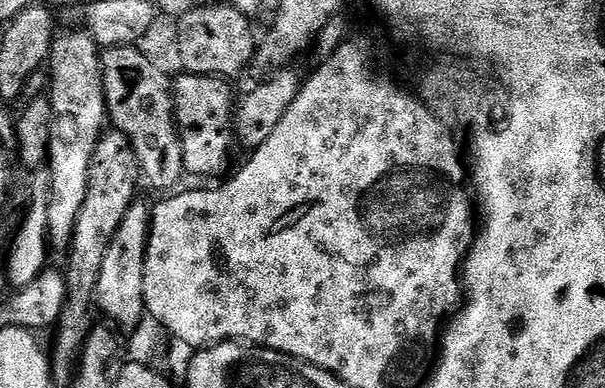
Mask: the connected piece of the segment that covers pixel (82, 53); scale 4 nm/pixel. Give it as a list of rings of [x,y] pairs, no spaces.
[[[86,29],[60,33],[51,43],[49,59],[49,97],[53,108],[53,128],[49,136],[47,156],[51,166],[49,208],[50,245],[66,251],[75,234],[75,221],[85,202],[89,182],[89,160],[105,133],[109,122],[107,101],[103,95],[103,63],[100,47]]]

